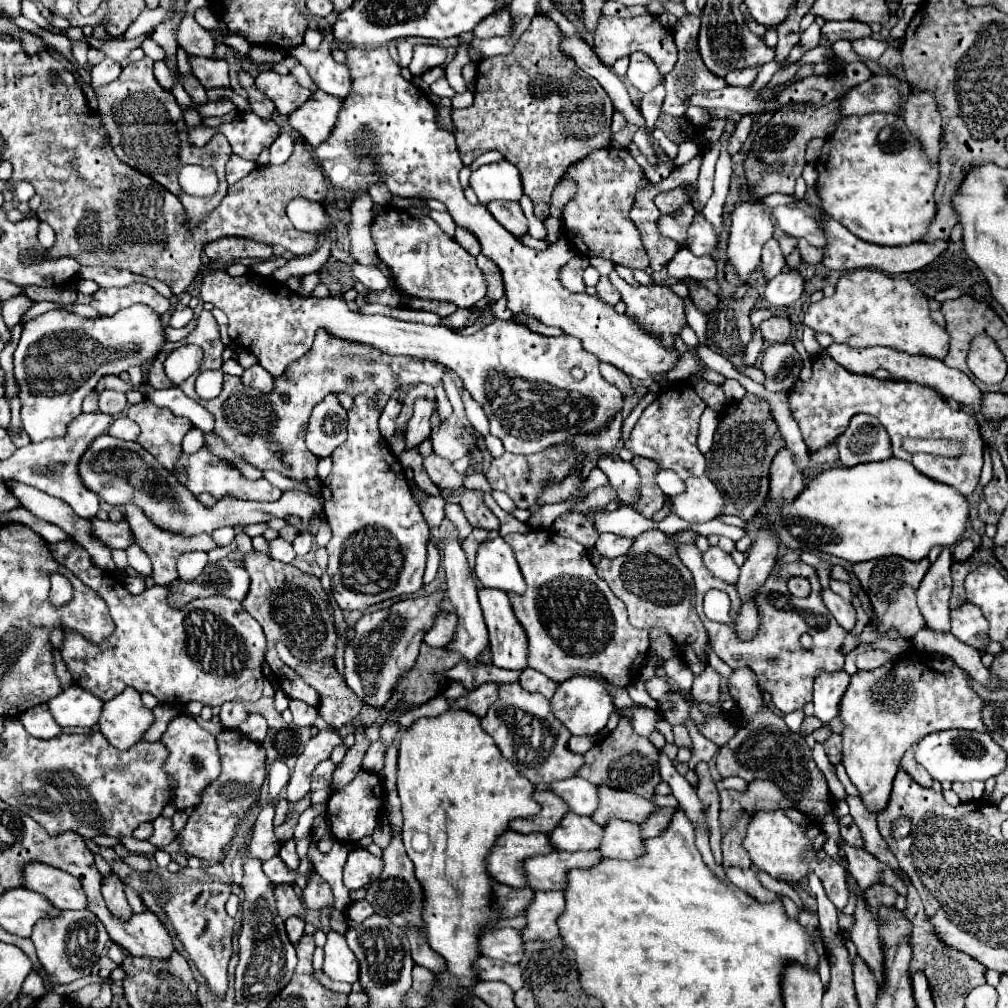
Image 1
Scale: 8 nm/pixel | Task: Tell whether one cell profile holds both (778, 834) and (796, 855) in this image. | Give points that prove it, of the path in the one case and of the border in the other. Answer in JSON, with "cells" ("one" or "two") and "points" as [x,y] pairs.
{"cells":"one","points":[[781,850]]}

